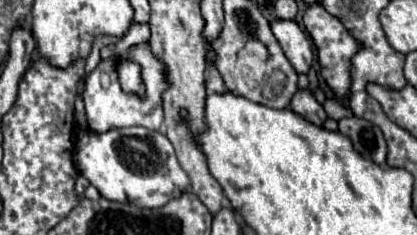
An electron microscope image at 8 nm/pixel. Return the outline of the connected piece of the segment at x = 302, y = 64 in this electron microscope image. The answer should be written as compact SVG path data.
M273 20L271 30L281 44L285 56L299 74L307 74L313 62L313 44L295 20Z

